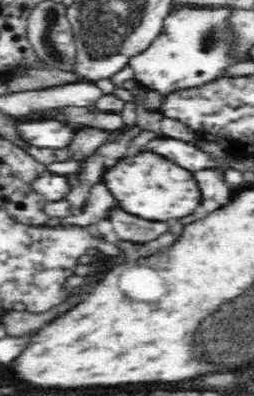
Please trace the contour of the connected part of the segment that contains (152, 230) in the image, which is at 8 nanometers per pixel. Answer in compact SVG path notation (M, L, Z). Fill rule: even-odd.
M119 212L119 216L113 218L115 232L118 238L131 240L131 242L151 242L161 238L171 230L169 222L165 224L153 224L149 220L141 220L137 216L129 216L127 212Z

